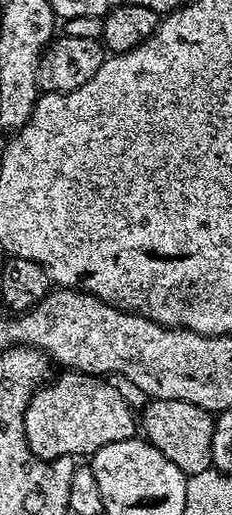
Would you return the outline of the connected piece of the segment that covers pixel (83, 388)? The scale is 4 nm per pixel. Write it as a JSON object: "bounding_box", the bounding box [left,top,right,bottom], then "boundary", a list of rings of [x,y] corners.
{"bounding_box":[24,369,136,459],"boundary":[[[69,369],[61,372],[63,375],[49,385],[38,388],[38,392],[28,401],[24,413],[24,437],[28,441],[28,449],[36,457],[41,459],[56,459],[59,455],[93,456],[104,445],[112,445],[116,441],[135,438],[136,435],[136,411],[130,407],[128,401],[124,401],[119,393],[109,385],[106,377],[96,375],[83,375],[81,371]]]}

